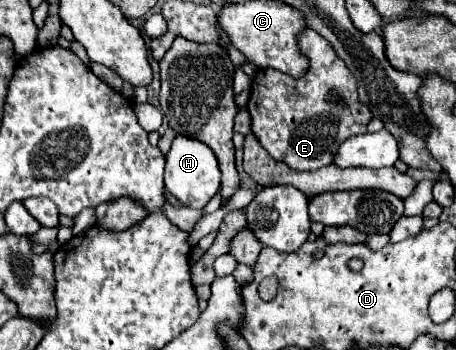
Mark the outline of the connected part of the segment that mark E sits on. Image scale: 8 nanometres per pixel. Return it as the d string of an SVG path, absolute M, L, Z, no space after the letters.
M312 29L304 31L304 35L300 35L300 49L304 51L304 55L308 55L308 75L292 79L292 75L284 75L276 69L258 69L252 77L252 93L246 109L252 117L252 133L274 159L284 161L296 171L312 171L330 165L340 143L344 143L348 137L364 133L366 125L372 119L372 113L358 99L354 75L348 71L348 67L344 67L344 61L320 33Z

